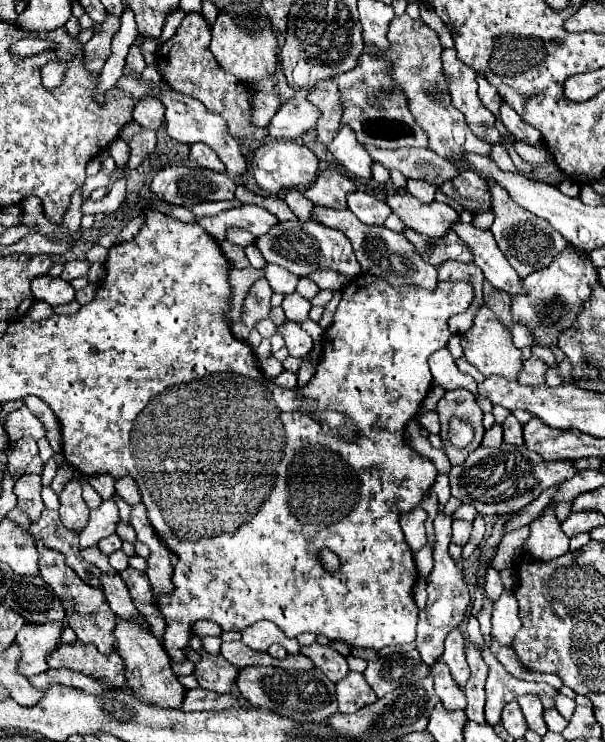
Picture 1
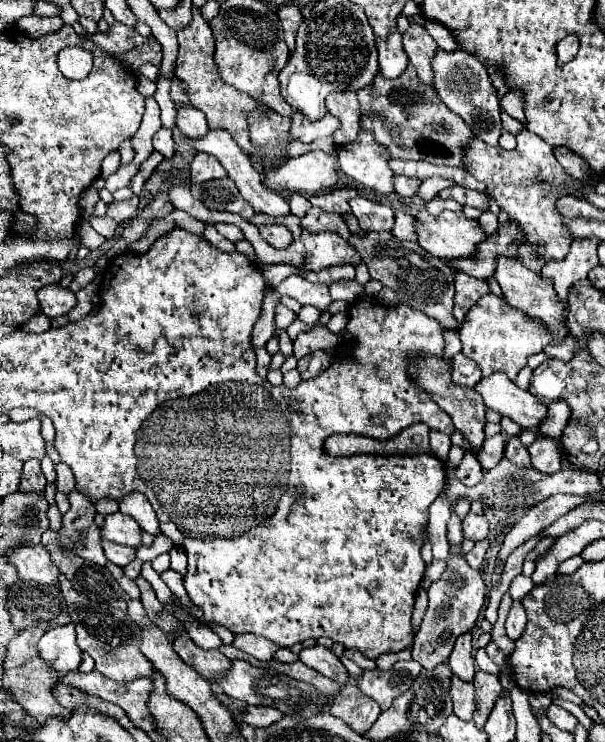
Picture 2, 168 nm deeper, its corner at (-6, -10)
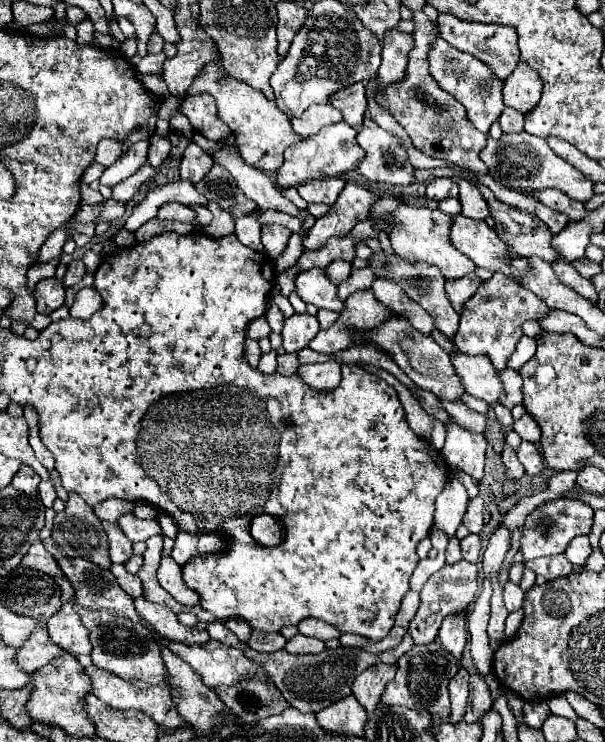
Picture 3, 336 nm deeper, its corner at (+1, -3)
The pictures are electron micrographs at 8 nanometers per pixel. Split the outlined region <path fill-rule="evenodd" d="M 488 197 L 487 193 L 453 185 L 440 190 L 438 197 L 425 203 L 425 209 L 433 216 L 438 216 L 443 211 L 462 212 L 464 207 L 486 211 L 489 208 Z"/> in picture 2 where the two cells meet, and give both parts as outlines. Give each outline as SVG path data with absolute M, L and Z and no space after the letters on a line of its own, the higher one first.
M453 185L451 188L444 188L439 191L441 200L453 199L460 202L463 207L480 208L488 210L488 195L487 193L478 192L463 186Z
M439 197L425 203L425 209L433 216L438 216L443 211L462 212L464 207L460 202L453 199L441 200Z

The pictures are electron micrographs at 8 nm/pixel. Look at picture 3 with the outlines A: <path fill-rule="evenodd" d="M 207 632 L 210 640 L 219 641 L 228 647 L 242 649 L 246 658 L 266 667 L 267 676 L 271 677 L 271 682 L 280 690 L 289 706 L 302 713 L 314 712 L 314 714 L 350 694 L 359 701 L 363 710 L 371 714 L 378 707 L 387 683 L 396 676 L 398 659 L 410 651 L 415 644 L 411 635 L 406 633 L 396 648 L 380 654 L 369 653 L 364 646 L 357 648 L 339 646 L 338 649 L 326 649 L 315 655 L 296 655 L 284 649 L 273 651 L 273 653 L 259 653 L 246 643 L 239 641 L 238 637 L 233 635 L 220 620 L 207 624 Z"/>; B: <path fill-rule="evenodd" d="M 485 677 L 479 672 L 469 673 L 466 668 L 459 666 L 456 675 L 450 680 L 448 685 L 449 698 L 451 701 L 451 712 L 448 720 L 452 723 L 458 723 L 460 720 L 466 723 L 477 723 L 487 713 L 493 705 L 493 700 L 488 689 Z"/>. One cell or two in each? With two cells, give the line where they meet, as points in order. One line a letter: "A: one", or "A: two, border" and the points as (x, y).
A: two, border (396, 663), (378, 661), (368, 666), (351, 684), (352, 693)
B: two, border (470, 674), (468, 678), (468, 704), (462, 717), (463, 719)

